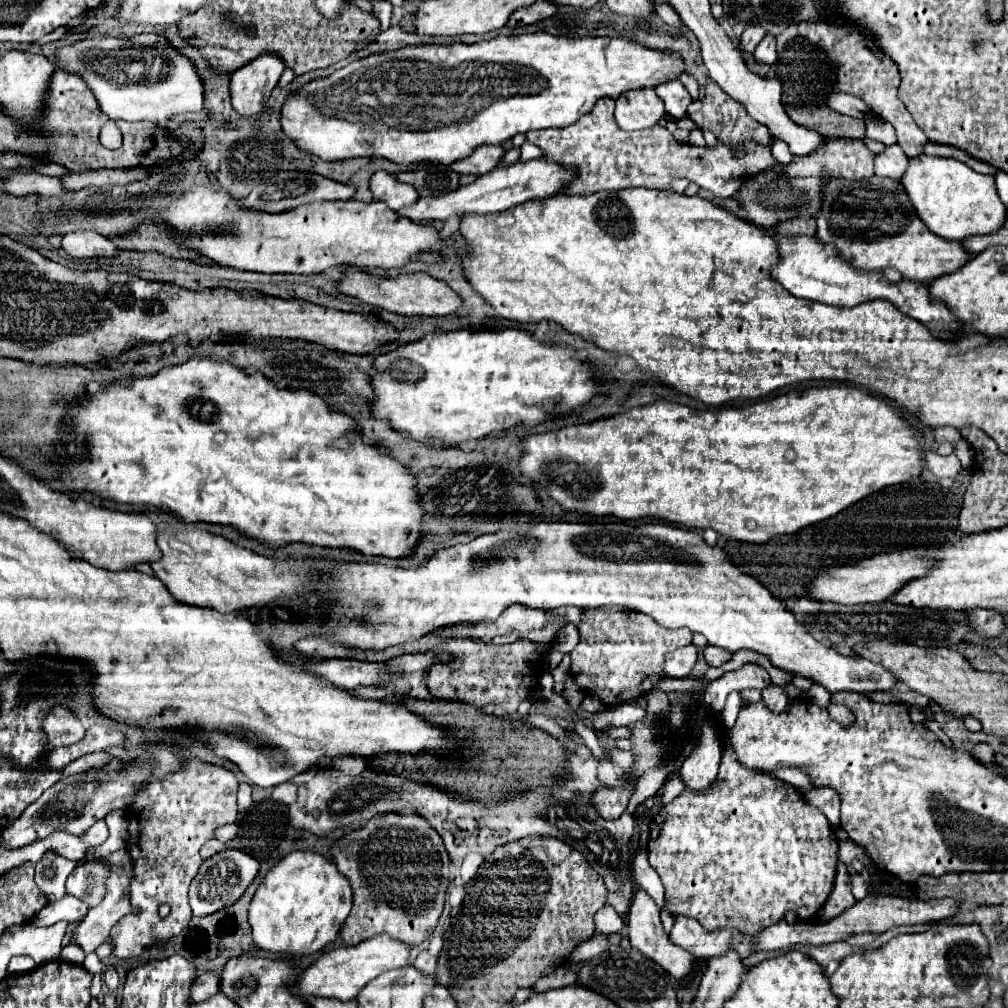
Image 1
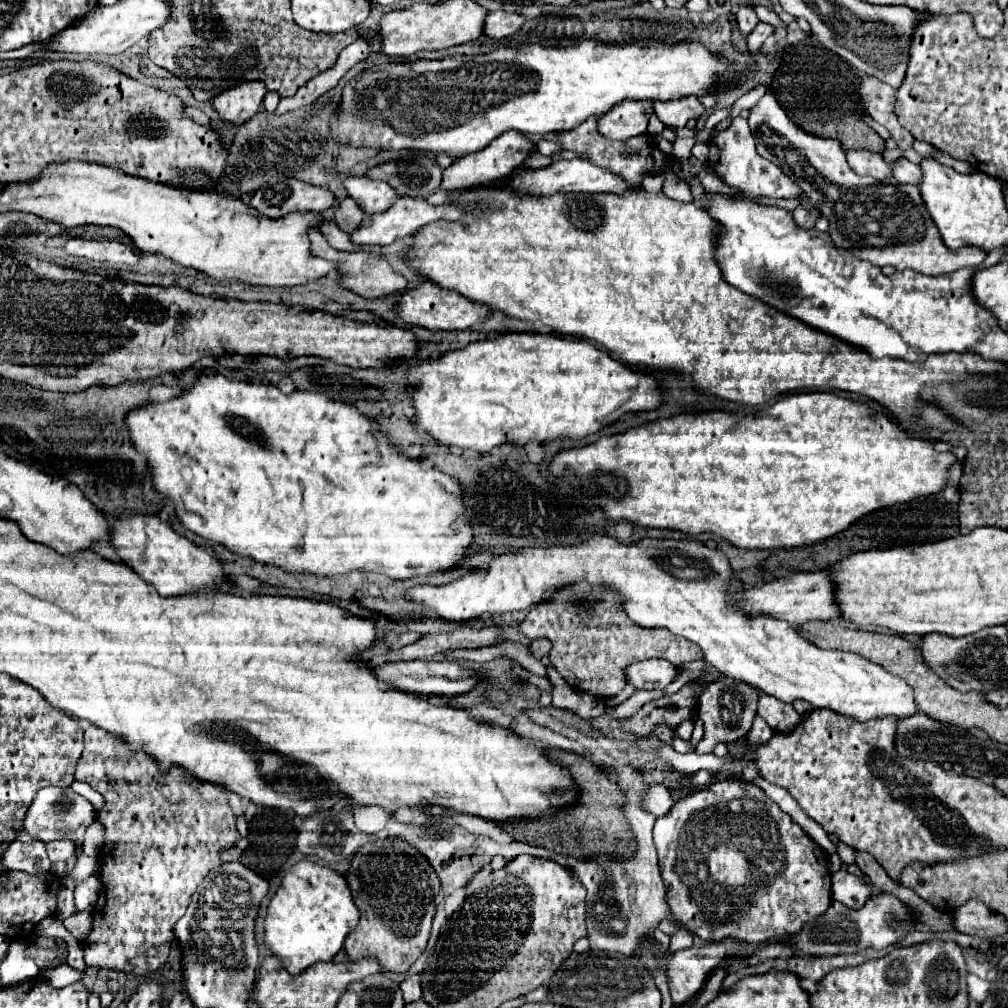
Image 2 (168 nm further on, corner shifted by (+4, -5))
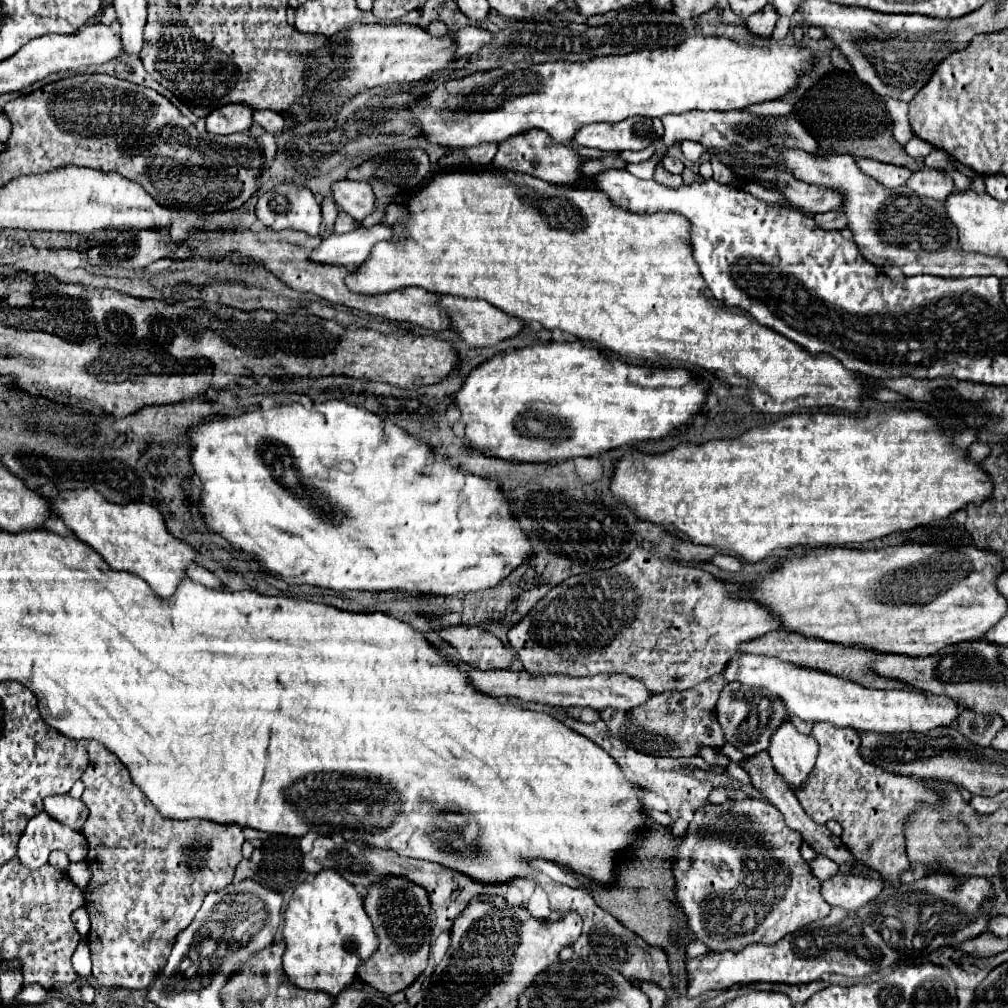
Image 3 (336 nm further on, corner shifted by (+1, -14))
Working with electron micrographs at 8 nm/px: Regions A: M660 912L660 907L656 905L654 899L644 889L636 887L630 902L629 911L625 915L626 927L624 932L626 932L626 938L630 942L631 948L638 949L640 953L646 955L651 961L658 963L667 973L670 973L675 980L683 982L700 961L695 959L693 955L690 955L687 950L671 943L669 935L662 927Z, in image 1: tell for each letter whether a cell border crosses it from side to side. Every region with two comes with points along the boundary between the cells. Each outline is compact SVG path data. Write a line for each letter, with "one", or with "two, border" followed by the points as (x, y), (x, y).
A: one

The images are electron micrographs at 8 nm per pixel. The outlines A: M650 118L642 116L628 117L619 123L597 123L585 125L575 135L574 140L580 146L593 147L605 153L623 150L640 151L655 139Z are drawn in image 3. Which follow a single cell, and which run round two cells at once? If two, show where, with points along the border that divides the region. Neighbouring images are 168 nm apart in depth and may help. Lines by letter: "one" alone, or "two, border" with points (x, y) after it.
A: one

